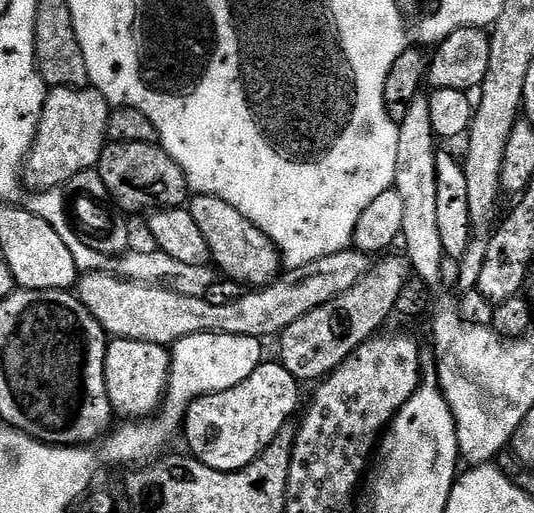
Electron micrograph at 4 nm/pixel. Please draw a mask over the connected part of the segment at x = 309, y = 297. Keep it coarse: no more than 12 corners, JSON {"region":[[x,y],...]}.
{"region":[[331,254],[208,304],[86,271],[75,295],[110,337],[172,346],[203,332],[280,337],[371,271]]}

